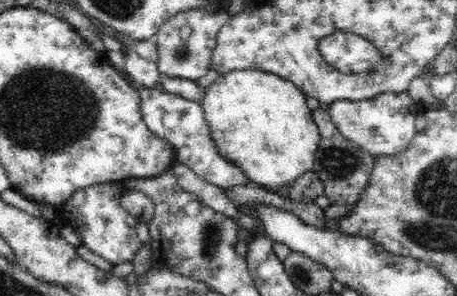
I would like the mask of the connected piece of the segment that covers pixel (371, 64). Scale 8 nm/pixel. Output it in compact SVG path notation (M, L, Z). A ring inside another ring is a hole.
M334 31L327 35L320 40L319 48L327 64L346 74L371 71L382 57L370 41L348 31Z

